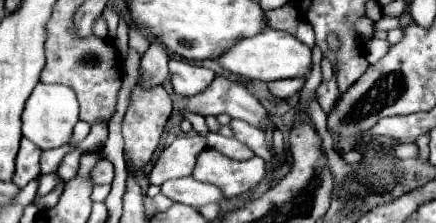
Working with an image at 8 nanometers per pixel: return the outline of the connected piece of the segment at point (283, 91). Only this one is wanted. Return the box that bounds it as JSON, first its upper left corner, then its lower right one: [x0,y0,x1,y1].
[268,79,306,99]

